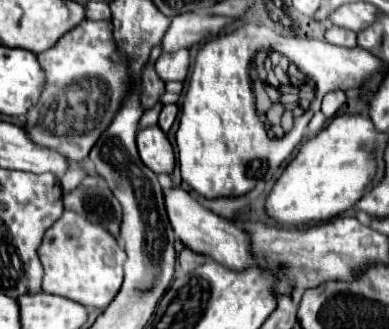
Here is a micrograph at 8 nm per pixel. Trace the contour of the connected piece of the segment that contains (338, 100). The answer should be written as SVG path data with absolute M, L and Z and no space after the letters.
M342 90L328 92L328 94L324 96L324 100L322 100L322 112L324 112L324 116L326 116L326 118L334 118L336 112L338 112L338 108L344 104L344 100L346 100L346 96L344 96Z

